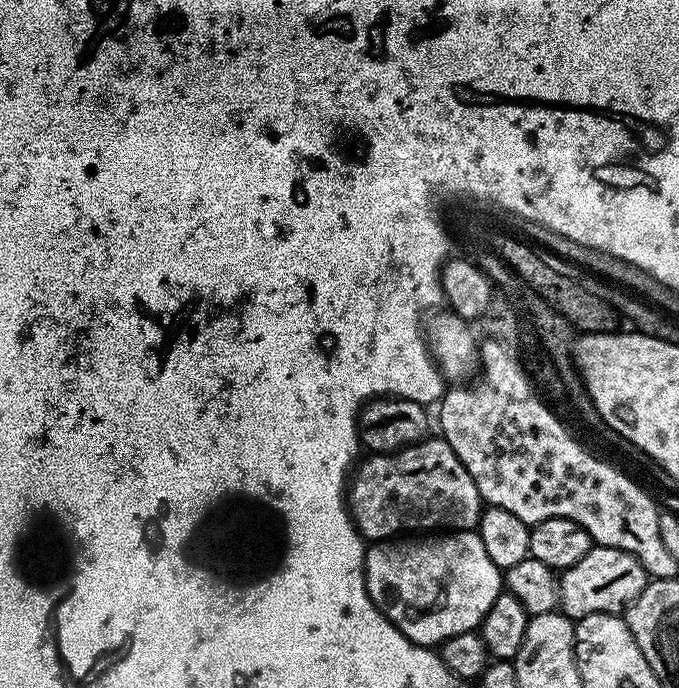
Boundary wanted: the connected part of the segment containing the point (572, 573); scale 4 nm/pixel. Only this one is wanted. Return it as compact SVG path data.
M594 546L574 566L563 569L559 573L558 583L560 586L559 611L563 612L569 620L579 622L587 615L607 612L620 614L633 604L642 594L642 590L650 582L647 570L626 550L617 548L602 548Z

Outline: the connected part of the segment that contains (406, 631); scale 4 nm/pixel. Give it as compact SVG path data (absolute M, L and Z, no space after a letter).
M452 530L447 534L420 534L415 538L389 538L387 540L377 540L364 553L364 581L368 597L374 602L377 610L391 620L392 624L400 633L413 644L422 644L425 646L439 646L444 641L454 638L454 634L462 634L479 629L480 623L484 620L486 610L494 606L494 598L502 591L502 569L490 560L490 555L483 546L479 531L476 530Z

